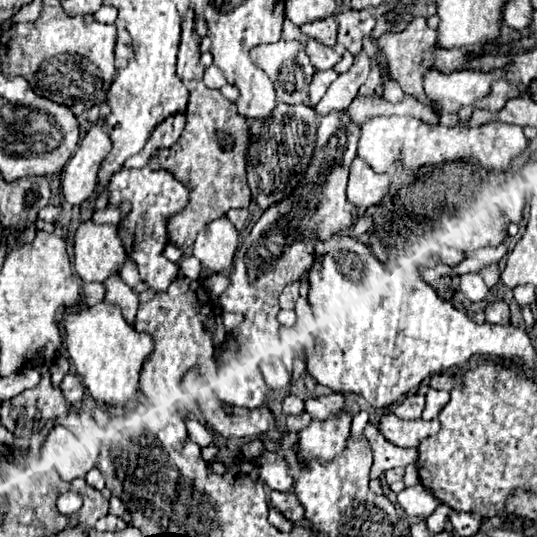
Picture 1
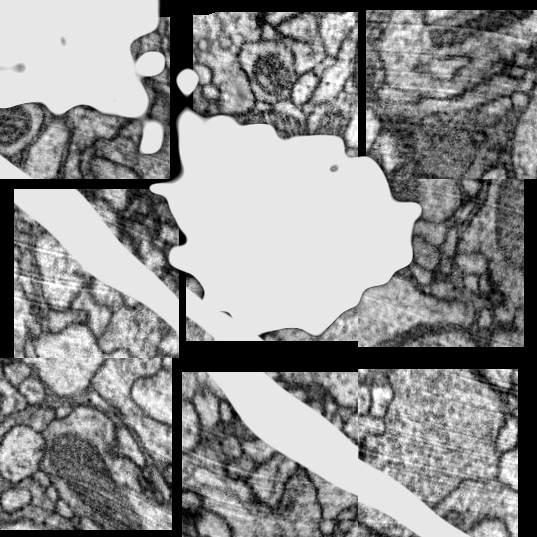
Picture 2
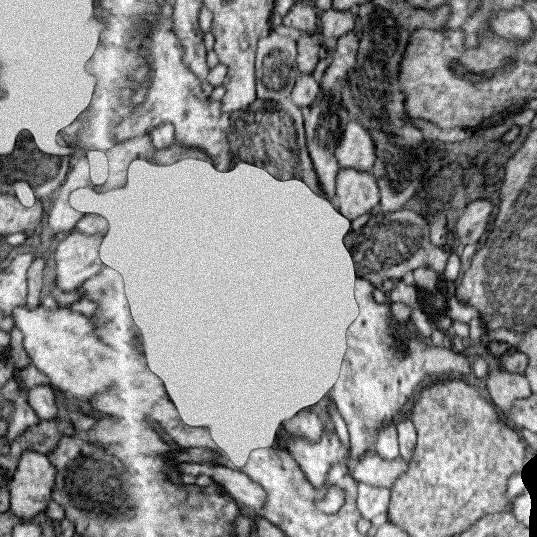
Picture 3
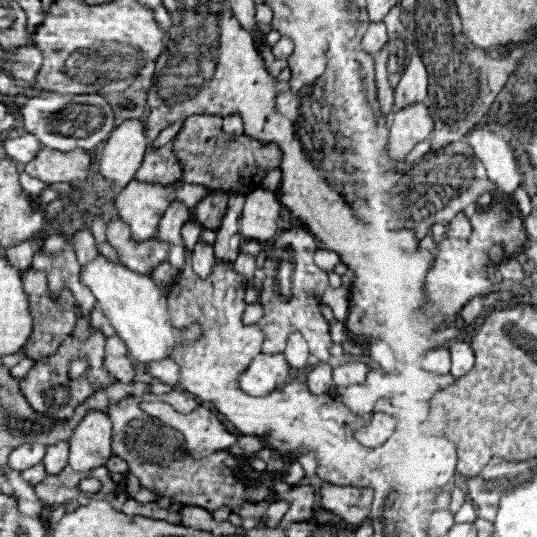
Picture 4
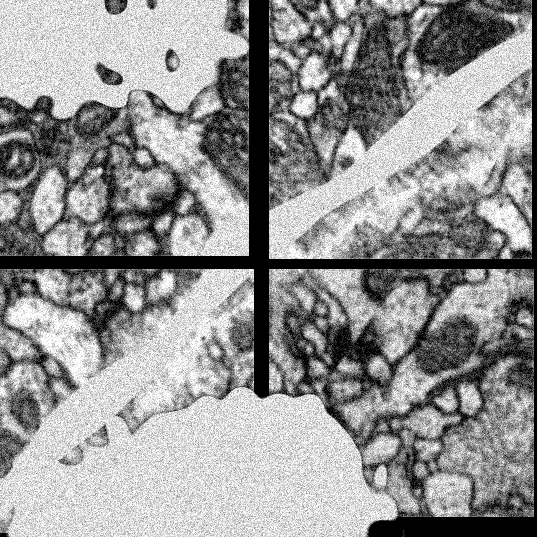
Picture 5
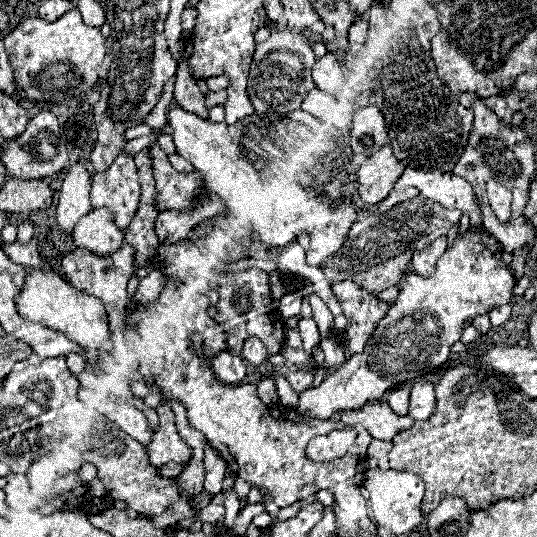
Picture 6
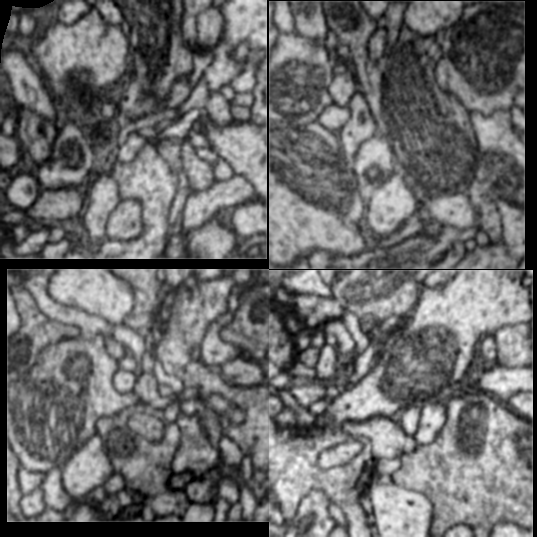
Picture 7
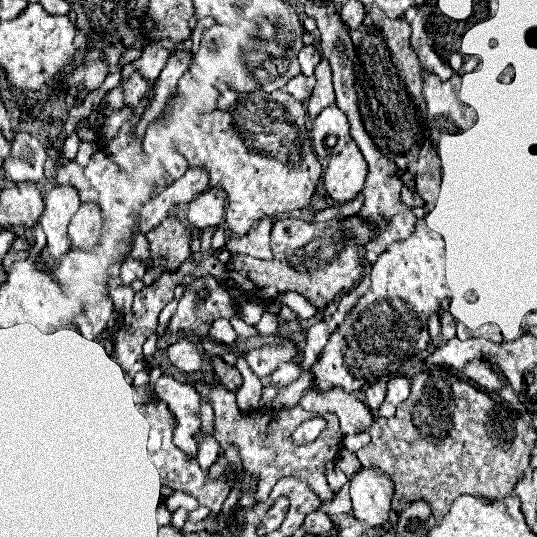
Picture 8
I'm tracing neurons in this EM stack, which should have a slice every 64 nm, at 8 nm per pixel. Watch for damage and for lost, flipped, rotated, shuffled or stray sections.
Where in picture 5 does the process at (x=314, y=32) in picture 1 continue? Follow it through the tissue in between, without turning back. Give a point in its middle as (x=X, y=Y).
(x=290, y=27)

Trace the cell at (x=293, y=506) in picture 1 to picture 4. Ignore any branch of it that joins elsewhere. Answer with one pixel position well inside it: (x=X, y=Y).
(x=354, y=505)

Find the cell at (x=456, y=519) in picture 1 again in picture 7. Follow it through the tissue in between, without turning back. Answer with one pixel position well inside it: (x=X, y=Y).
(x=402, y=513)

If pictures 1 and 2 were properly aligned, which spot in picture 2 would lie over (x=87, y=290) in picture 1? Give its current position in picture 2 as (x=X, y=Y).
(x=58, y=316)

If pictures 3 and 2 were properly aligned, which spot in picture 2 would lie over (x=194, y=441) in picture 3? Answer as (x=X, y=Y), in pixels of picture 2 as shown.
(x=160, y=458)

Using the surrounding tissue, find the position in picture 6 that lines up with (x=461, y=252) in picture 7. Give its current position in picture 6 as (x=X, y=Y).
(x=447, y=230)

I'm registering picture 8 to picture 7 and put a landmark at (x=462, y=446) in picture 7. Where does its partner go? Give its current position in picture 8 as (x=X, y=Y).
(x=428, y=417)

